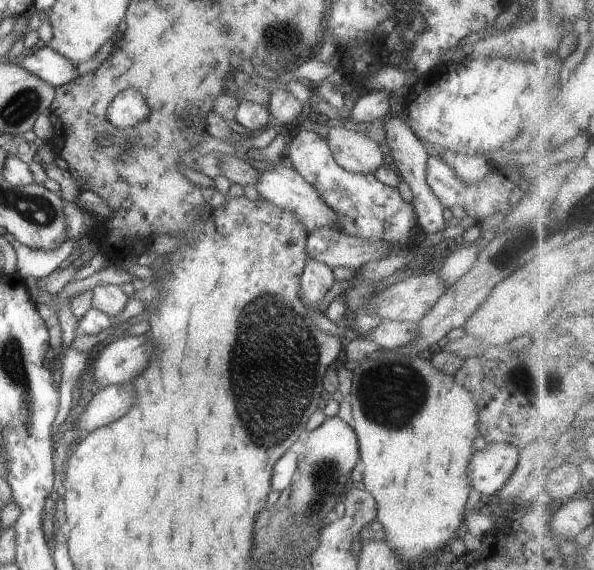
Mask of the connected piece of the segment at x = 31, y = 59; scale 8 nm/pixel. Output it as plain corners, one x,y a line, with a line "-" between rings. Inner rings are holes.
46,45
36,53
24,53
16,62
55,88
79,77
75,63

